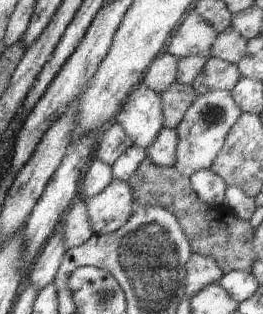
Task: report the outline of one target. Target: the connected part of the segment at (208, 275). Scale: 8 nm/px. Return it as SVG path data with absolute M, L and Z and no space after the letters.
M191 253L185 266L185 295L188 298L212 283L218 283L218 280L223 276L215 259L200 255L200 253Z

